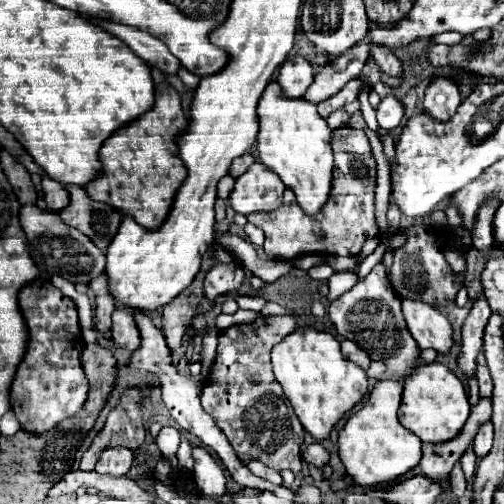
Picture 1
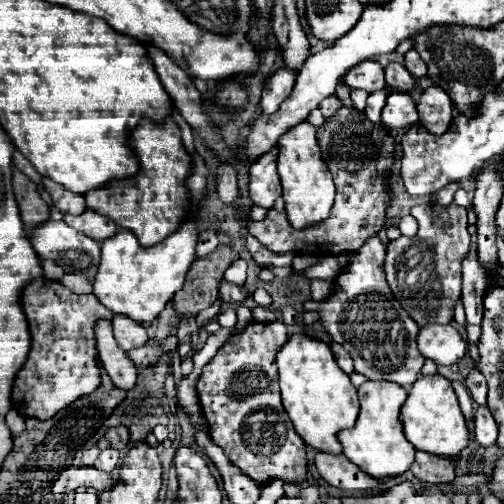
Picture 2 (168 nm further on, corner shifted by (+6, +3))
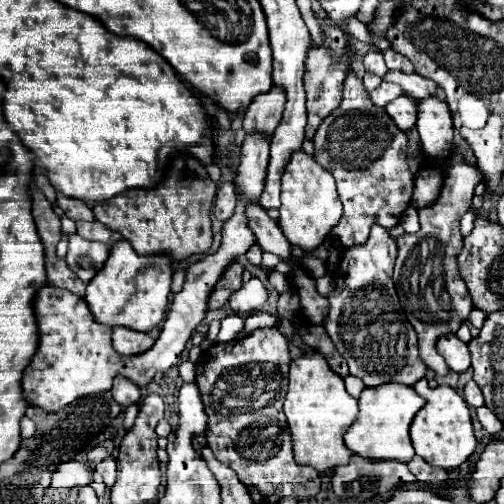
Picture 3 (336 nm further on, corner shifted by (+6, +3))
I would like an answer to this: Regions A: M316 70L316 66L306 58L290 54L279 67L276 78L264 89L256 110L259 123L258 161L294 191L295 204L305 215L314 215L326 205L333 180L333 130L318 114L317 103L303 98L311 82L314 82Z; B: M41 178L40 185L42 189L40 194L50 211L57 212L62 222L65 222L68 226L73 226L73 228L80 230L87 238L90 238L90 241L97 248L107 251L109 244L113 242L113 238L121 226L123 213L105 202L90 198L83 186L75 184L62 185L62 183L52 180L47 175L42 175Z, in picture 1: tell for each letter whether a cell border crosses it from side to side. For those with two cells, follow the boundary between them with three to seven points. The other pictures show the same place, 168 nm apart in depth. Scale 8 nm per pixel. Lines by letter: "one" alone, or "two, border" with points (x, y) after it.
A: two, border (276, 78), (277, 83), (287, 96), (302, 97)
B: two, border (64, 185), (63, 187), (68, 194), (69, 201), (57, 212)

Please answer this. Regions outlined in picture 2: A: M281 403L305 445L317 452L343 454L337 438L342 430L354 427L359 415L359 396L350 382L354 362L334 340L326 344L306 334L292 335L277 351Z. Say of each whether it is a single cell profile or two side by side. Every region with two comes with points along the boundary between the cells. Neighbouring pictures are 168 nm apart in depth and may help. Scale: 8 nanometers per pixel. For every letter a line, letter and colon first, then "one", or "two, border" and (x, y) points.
A: two, border (329, 343), (335, 363), (348, 375)

